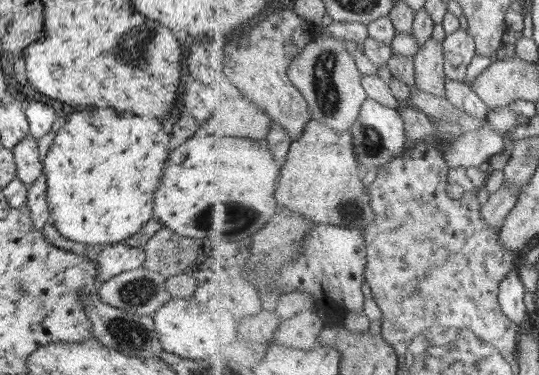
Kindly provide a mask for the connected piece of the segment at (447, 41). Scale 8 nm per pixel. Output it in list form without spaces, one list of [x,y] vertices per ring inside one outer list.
[[[459,28],[454,34],[446,35],[443,44],[446,77],[465,81],[469,63],[476,54],[475,38],[468,29]]]

